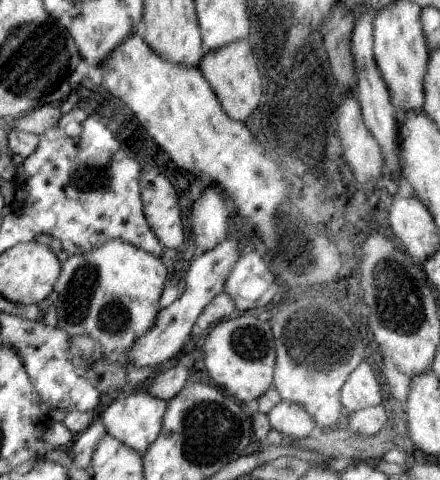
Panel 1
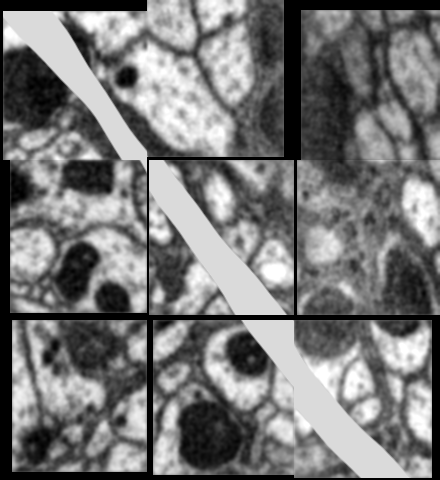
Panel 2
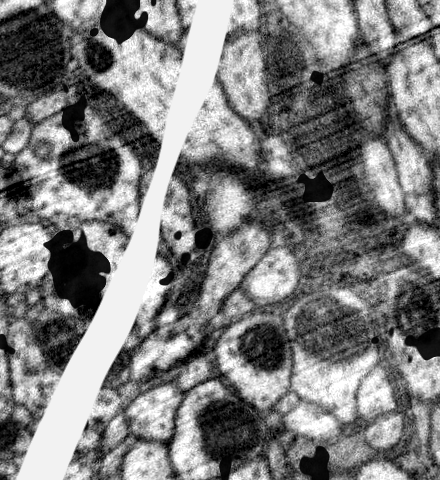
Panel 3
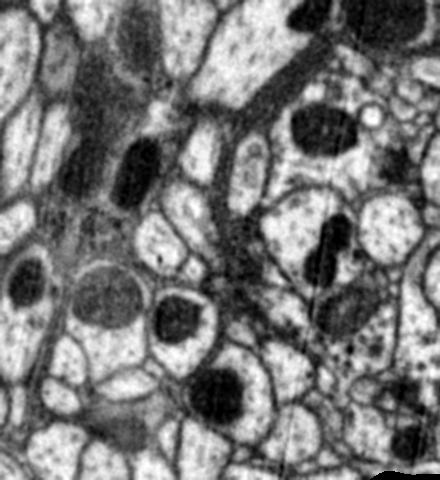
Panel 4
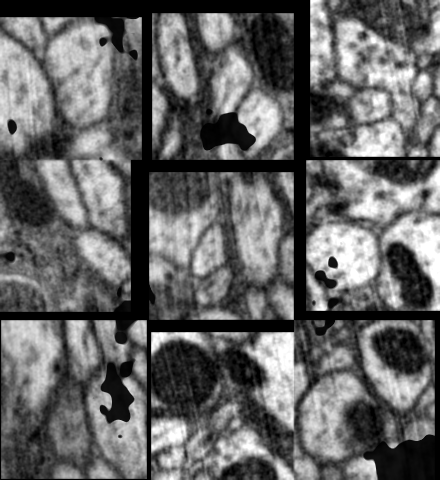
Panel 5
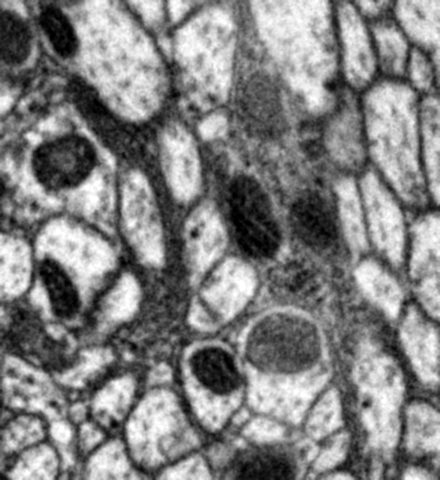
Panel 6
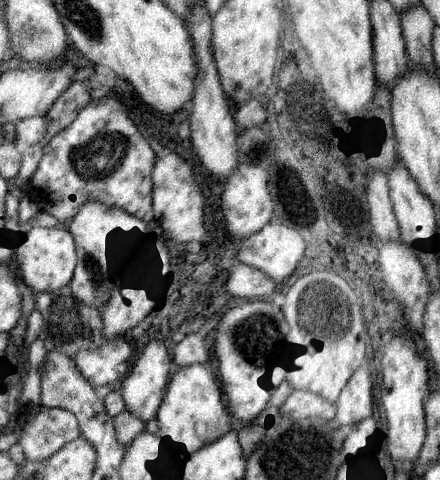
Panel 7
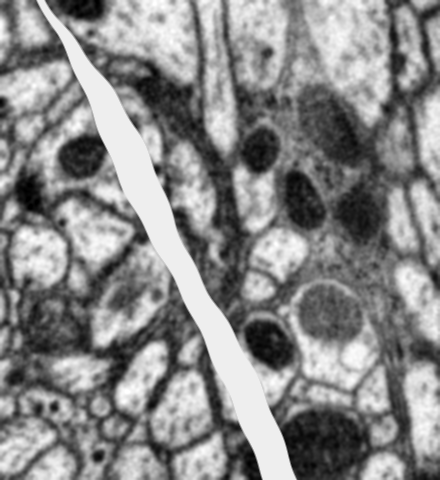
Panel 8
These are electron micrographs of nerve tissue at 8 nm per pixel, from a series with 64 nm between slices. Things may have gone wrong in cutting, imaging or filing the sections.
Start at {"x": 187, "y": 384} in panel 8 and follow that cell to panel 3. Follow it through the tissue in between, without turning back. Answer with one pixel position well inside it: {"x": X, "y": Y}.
{"x": 214, "y": 430}

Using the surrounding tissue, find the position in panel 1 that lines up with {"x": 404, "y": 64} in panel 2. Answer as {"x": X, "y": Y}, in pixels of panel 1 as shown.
{"x": 393, "y": 58}

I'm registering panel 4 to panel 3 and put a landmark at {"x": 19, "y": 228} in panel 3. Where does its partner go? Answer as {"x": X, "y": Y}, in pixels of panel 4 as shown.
{"x": 395, "y": 203}

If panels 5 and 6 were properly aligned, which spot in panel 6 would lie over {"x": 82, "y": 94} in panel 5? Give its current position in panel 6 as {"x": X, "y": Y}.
{"x": 204, "y": 86}

